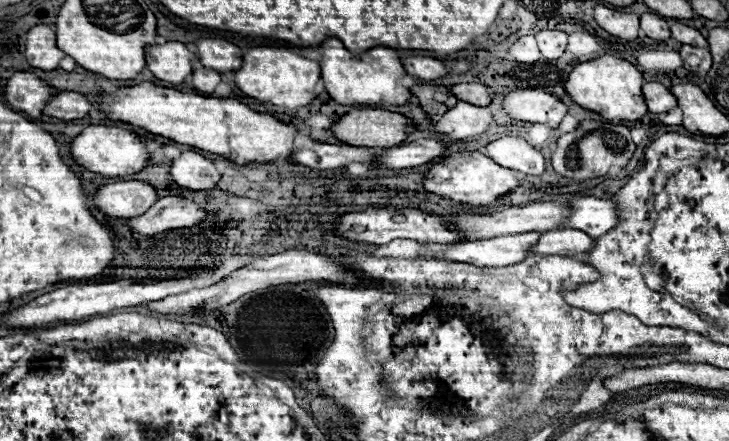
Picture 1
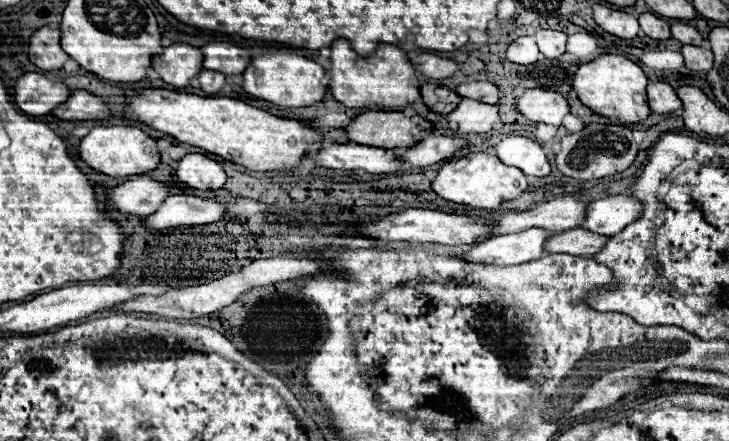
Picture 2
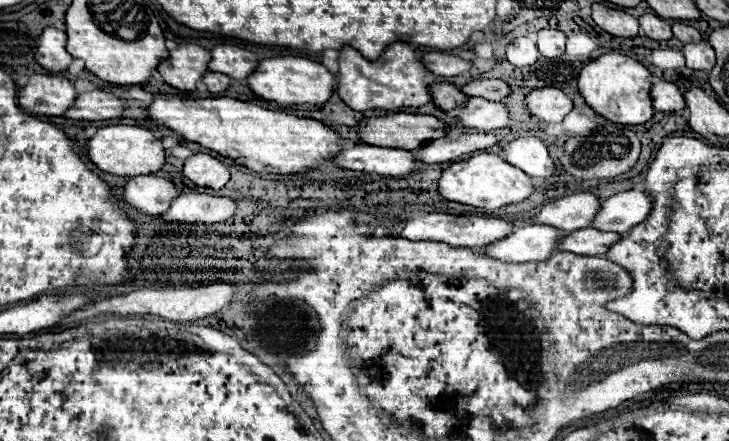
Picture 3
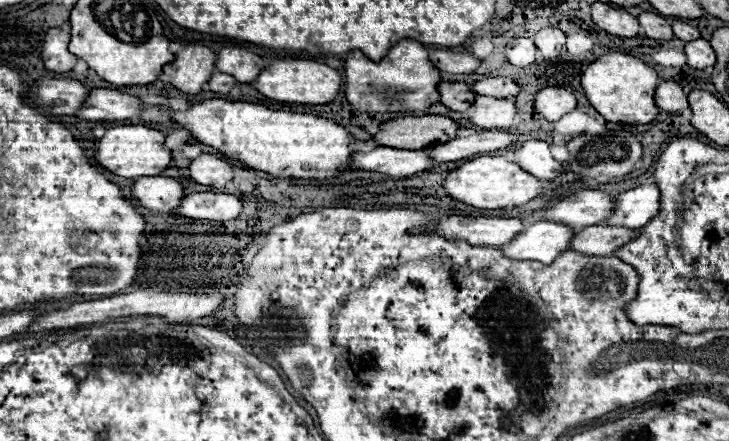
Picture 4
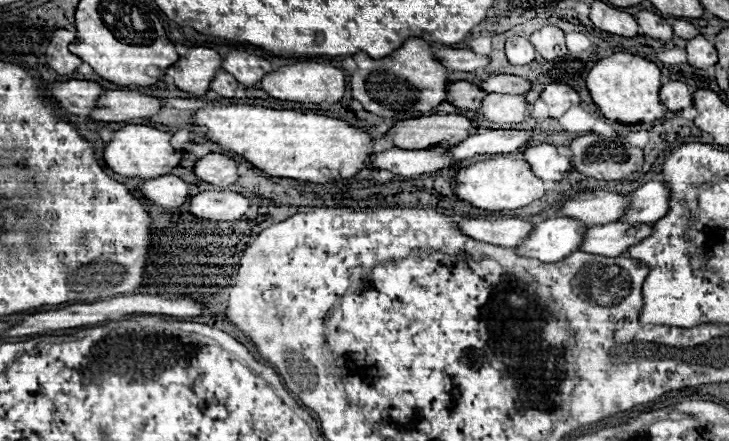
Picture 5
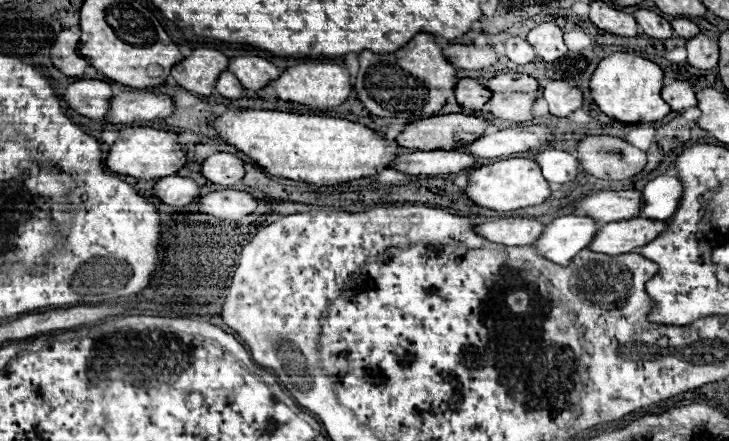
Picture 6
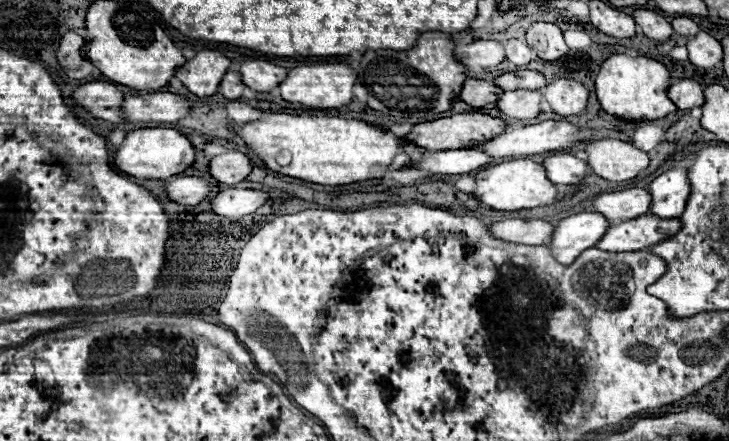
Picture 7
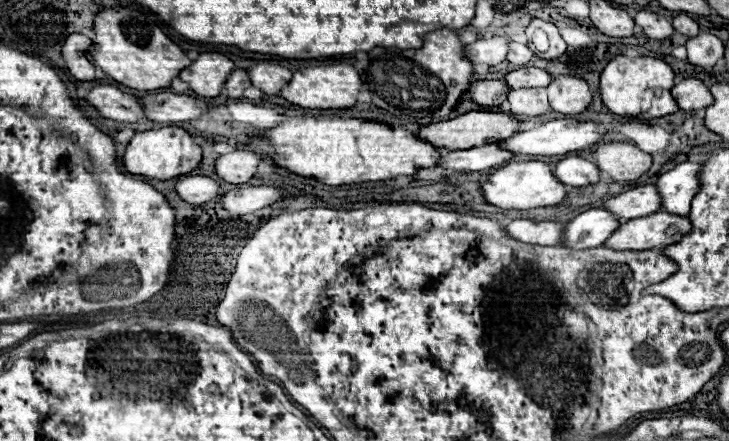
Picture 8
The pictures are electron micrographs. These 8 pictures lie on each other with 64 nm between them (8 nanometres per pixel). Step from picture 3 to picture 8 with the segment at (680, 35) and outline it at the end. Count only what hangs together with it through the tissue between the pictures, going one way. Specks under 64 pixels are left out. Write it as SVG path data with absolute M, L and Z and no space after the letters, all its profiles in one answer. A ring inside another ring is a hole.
M680 14L680 16L676 16L674 18L674 28L676 28L676 32L680 32L680 34L686 34L686 36L698 36L698 32L700 32L700 28L698 28L698 24L690 18L690 16L686 16L686 14Z

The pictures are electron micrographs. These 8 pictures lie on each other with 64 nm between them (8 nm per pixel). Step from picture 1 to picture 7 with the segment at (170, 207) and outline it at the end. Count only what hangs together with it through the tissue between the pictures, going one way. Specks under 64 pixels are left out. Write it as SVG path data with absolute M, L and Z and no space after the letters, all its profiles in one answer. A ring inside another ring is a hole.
M228 188L224 192L218 192L212 198L212 210L220 216L230 216L232 220L238 220L246 214L252 214L268 200L270 200L270 194L264 190Z

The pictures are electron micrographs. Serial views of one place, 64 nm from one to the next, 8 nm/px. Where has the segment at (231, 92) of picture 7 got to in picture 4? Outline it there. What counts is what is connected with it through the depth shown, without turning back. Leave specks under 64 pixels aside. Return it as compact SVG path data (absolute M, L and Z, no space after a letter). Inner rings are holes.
M214 72L212 76L210 76L210 80L208 80L208 86L210 86L210 90L212 92L220 92L220 94L230 94L230 88L236 84L236 80L232 78L232 76L228 76L228 74L222 74L222 72Z

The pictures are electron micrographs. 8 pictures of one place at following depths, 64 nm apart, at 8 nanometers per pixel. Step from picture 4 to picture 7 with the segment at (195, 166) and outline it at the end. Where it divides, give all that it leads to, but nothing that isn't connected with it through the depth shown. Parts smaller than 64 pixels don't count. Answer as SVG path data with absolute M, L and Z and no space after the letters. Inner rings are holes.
M226 152L226 154L220 154L220 156L214 156L210 160L210 174L222 182L222 184L228 184L228 186L234 186L238 182L244 182L250 172L252 172L252 160L242 154L242 152Z

